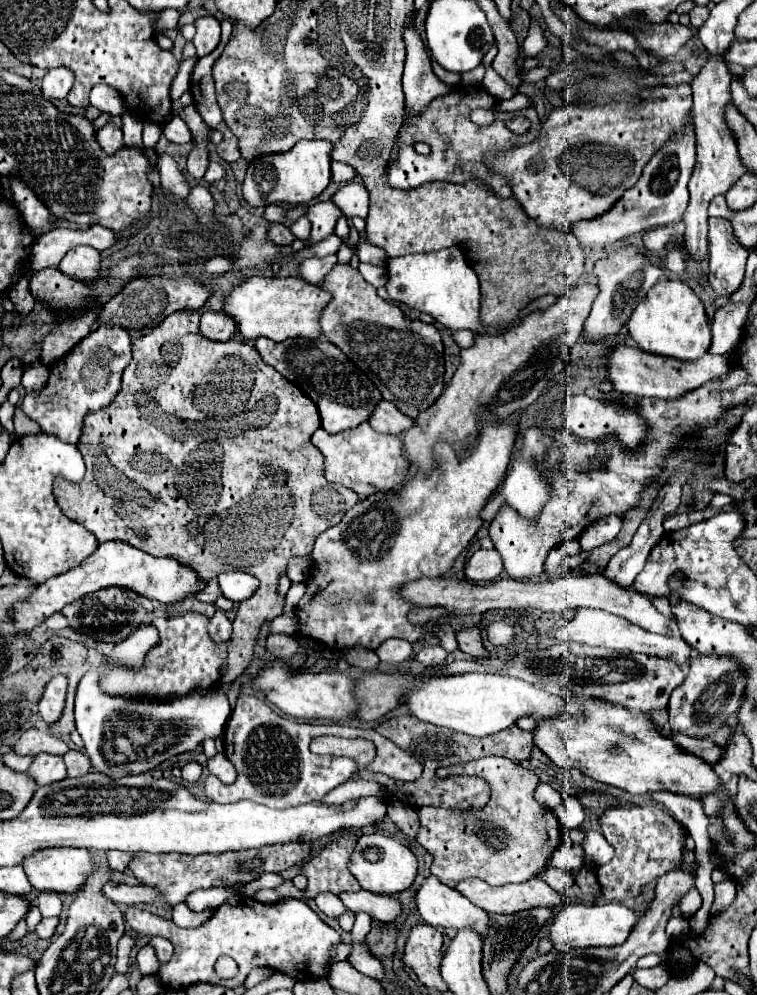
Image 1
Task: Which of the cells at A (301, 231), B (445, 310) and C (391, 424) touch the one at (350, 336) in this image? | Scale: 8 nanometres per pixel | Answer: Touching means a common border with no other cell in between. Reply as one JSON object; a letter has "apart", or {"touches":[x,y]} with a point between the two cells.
{"A":"apart","B":{"touches":[391,302]},"C":{"touches":[398,409]}}

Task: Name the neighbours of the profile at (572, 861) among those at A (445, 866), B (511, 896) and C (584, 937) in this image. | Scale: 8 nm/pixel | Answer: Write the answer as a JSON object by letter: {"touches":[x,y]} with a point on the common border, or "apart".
{"A":{"touches":[552,855]},"B":"apart","C":"apart"}

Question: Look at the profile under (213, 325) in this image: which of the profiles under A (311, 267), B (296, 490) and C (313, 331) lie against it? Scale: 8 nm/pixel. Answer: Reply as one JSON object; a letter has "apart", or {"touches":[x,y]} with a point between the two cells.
{"A":"apart","B":{"touches":[207,337]},"C":{"touches":[230,317]}}

